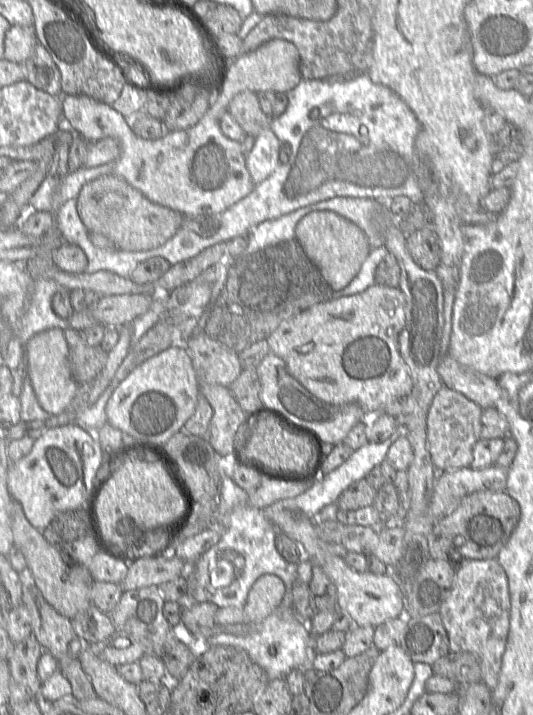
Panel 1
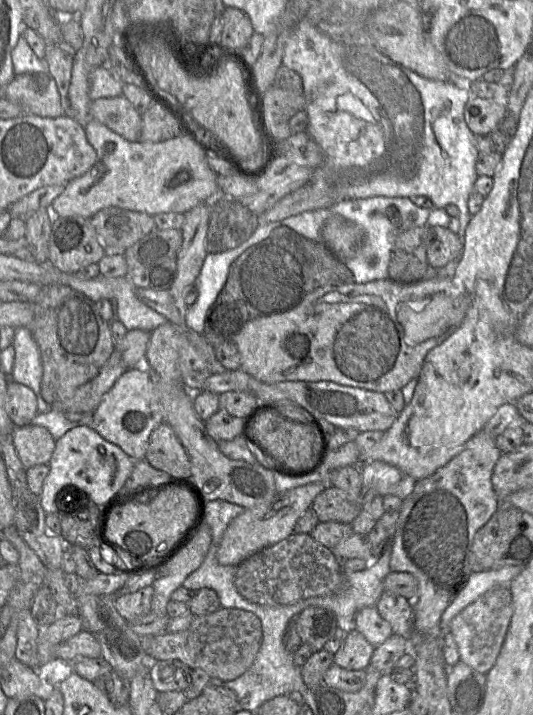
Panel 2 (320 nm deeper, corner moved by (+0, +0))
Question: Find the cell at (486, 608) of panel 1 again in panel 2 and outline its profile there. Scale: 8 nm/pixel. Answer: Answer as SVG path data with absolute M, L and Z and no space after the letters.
M508 587L494 588L463 609L449 627L458 645L460 661L487 674L500 653L512 615L513 603Z

